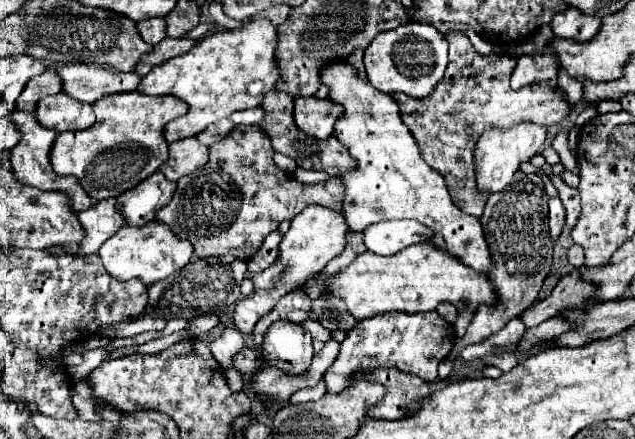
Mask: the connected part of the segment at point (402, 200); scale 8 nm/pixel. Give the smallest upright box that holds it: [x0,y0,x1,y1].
[319,59,491,273]

